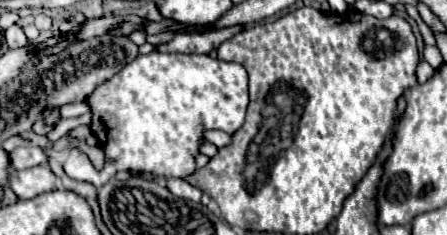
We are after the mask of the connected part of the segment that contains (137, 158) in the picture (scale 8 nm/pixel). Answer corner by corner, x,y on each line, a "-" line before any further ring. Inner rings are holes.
149,53
139,55
135,61
125,65
111,81
103,83
89,97
93,109
91,131
97,135
99,143
107,153
107,163
103,171
97,171
85,153
73,149
63,165
71,179
93,183
95,187
109,181
117,171
137,169
149,171
163,177
185,177
197,169
195,155
199,153
199,141
203,139
203,129
219,129
233,133
243,125
245,109
249,103
247,95
247,71
239,63
225,63
211,59
209,55
183,55
183,53
-
95,119
101,119
105,129
95,129

